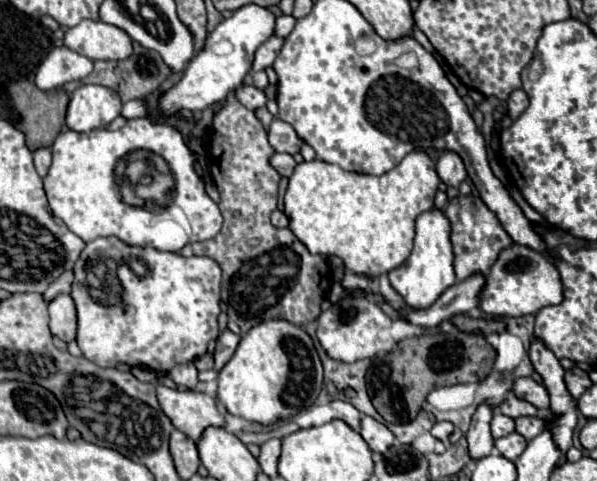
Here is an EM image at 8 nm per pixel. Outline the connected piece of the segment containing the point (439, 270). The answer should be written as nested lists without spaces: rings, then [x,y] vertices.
[[[438,208],[426,210],[416,218],[416,238],[414,238],[414,250],[408,256],[404,264],[394,268],[388,278],[392,288],[404,296],[406,304],[414,308],[428,308],[448,286],[454,284],[454,266],[452,266],[454,254],[450,244],[450,220],[446,214]]]

